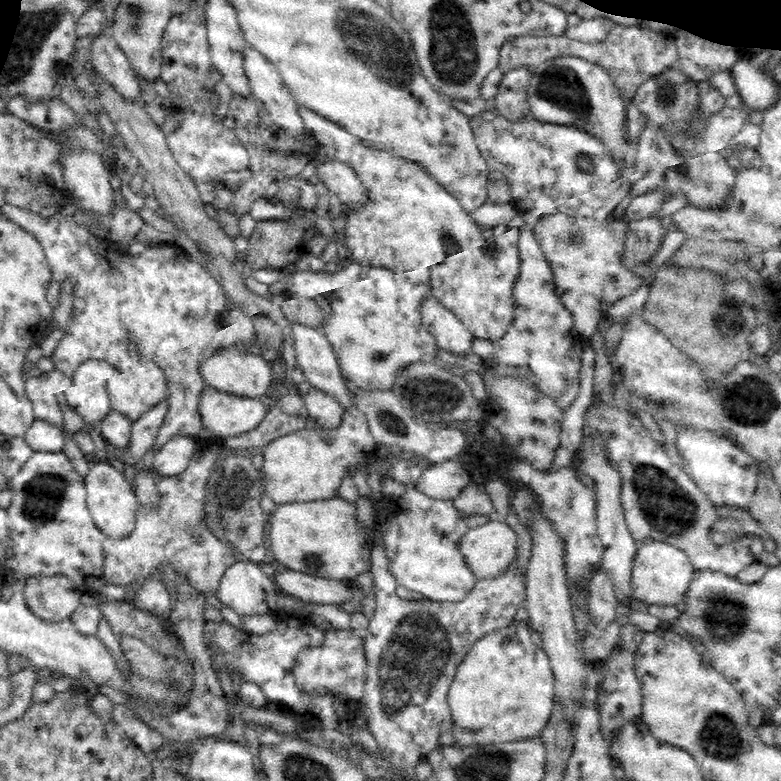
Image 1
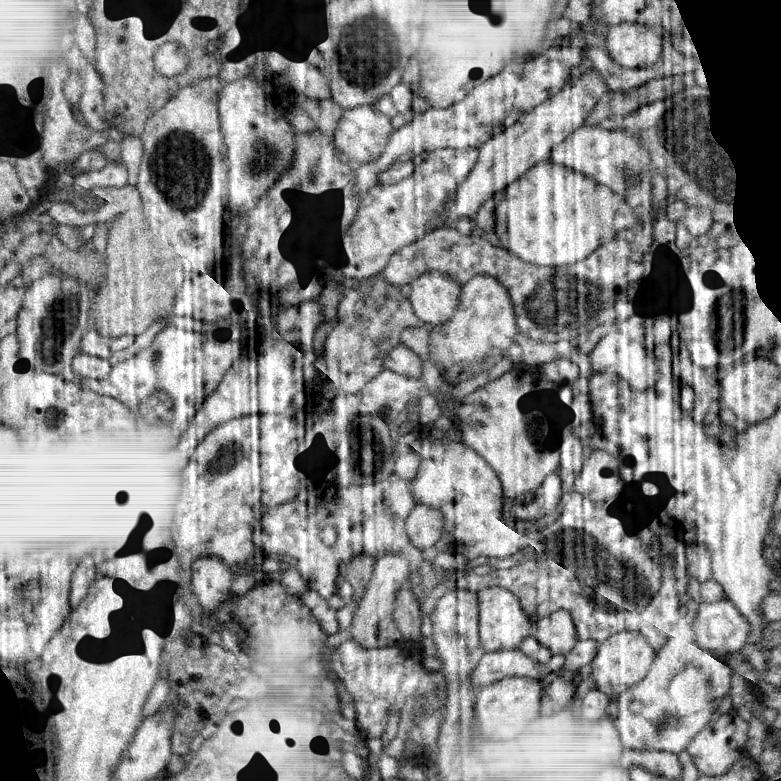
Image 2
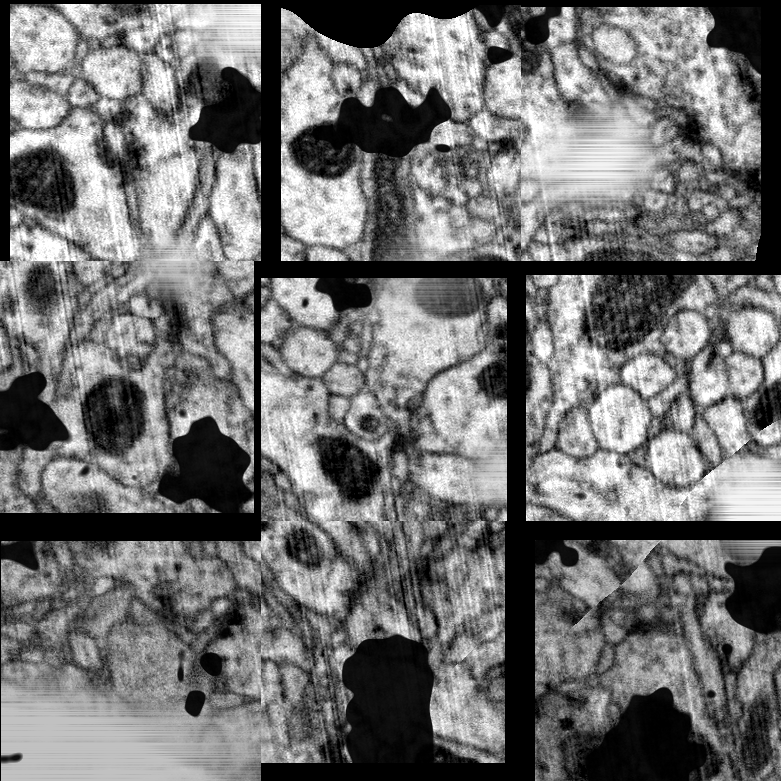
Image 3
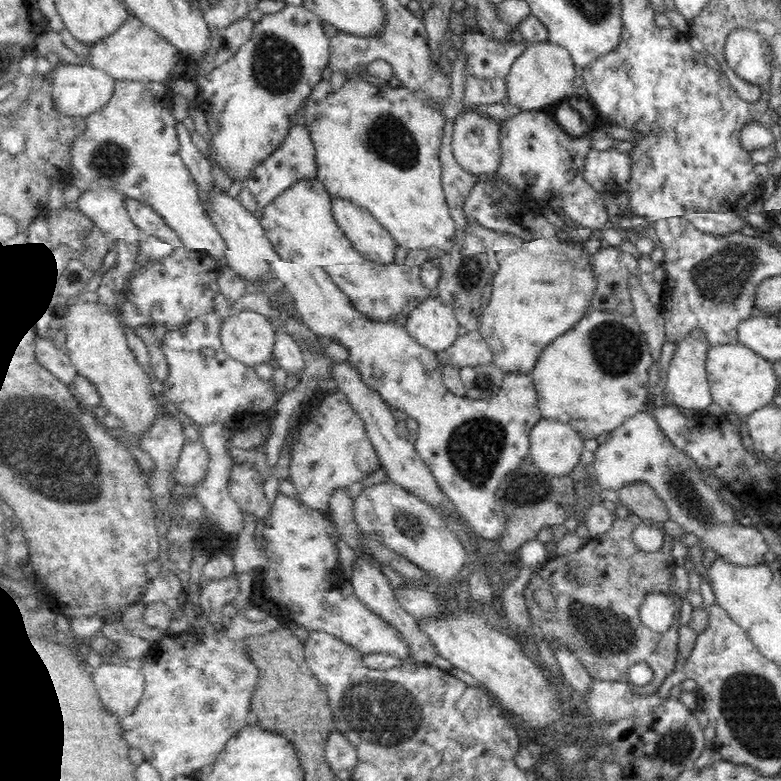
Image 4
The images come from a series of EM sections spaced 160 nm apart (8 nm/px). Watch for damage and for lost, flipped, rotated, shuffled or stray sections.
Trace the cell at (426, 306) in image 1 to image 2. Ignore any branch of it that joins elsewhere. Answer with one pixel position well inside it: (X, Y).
(371, 320)

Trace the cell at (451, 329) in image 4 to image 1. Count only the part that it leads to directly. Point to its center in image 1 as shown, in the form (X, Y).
(488, 549)

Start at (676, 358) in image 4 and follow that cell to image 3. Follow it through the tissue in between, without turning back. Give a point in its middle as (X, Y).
(577, 437)

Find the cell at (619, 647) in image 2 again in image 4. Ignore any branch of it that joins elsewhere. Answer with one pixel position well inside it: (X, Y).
(772, 296)

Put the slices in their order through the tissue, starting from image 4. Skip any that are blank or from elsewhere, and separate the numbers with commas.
4, 3, 2, 1

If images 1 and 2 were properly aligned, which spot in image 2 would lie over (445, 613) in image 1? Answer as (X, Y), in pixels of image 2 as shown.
(513, 290)

